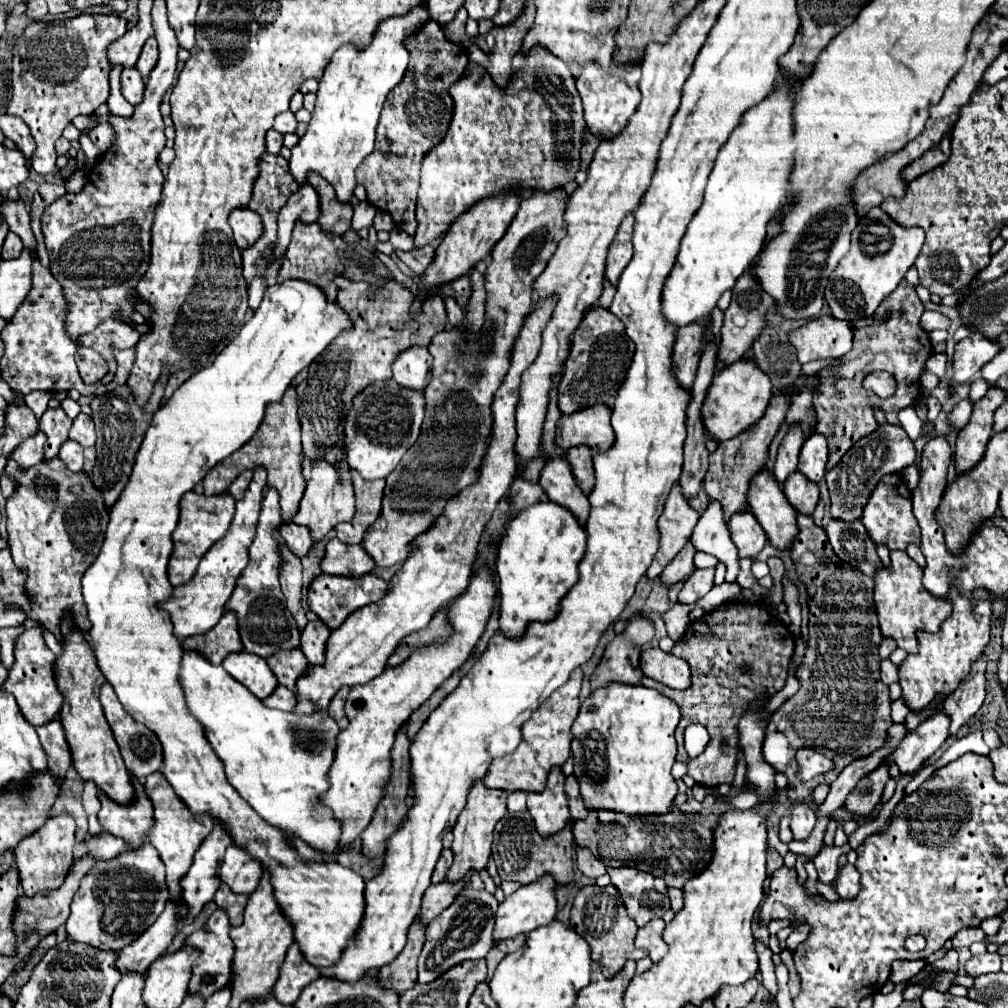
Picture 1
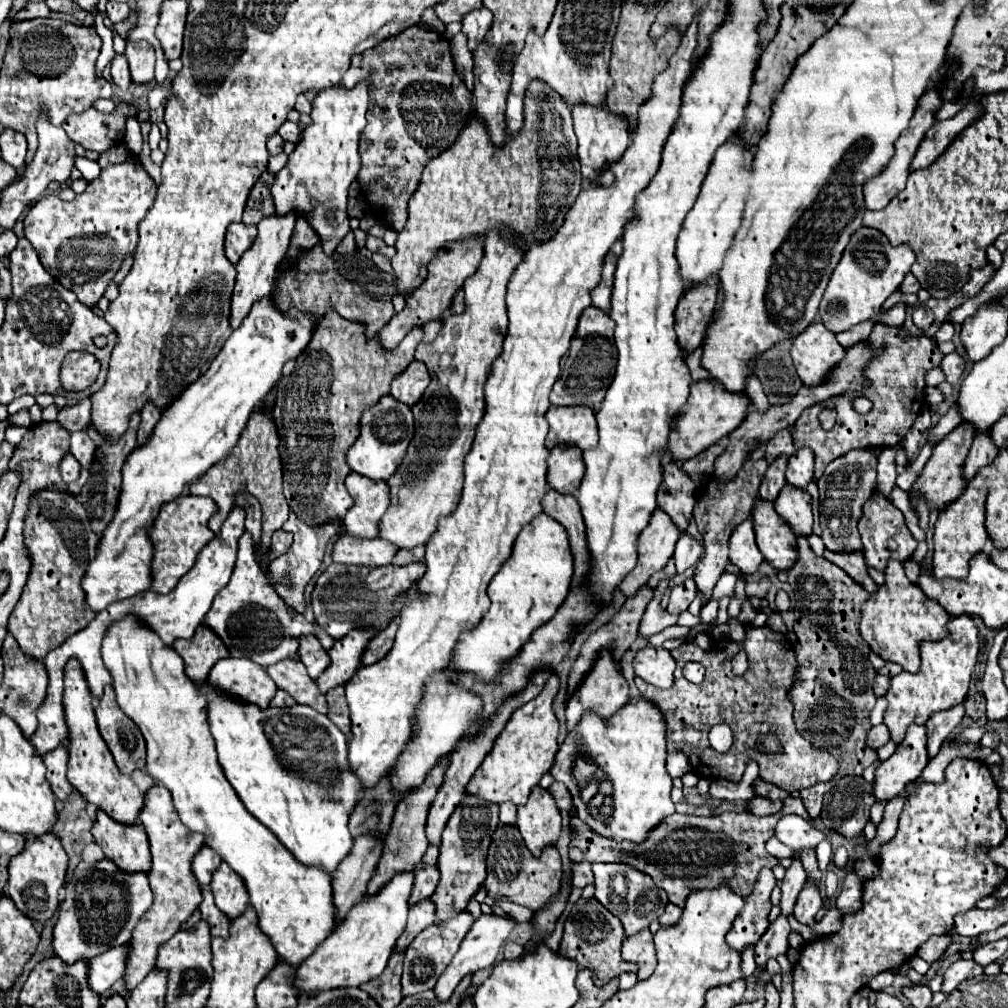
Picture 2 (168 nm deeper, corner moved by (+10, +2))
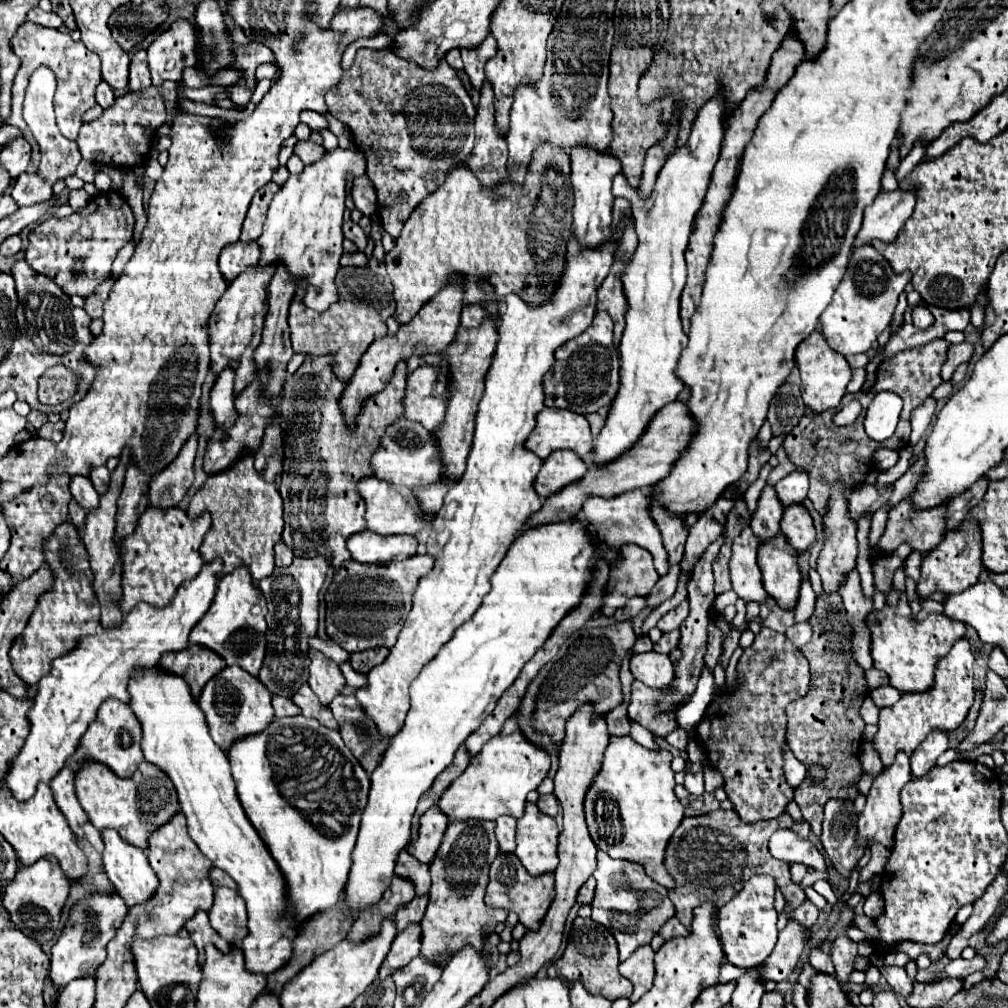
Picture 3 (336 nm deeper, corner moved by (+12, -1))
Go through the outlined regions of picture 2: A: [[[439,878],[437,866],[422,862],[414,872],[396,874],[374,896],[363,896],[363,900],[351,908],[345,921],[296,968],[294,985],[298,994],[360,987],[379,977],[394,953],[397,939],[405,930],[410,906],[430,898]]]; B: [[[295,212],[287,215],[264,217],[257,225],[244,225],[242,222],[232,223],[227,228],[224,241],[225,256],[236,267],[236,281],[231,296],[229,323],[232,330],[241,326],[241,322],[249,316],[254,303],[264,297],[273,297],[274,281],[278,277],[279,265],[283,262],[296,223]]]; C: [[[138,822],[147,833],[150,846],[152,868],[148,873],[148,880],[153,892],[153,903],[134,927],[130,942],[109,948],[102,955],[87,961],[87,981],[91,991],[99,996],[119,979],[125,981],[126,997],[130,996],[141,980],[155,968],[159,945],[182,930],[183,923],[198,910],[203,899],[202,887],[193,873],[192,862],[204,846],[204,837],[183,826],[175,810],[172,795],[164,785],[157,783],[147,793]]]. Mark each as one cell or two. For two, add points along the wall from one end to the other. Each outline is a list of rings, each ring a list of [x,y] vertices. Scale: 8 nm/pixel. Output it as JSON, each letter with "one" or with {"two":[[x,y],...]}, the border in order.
{"A":{"two":[[414,872],[413,885],[407,899],[409,906]]},"B":{"two":[[256,225],[257,233],[251,246],[233,265]]},"C":{"two":[[126,944],[127,952],[122,978]]}}

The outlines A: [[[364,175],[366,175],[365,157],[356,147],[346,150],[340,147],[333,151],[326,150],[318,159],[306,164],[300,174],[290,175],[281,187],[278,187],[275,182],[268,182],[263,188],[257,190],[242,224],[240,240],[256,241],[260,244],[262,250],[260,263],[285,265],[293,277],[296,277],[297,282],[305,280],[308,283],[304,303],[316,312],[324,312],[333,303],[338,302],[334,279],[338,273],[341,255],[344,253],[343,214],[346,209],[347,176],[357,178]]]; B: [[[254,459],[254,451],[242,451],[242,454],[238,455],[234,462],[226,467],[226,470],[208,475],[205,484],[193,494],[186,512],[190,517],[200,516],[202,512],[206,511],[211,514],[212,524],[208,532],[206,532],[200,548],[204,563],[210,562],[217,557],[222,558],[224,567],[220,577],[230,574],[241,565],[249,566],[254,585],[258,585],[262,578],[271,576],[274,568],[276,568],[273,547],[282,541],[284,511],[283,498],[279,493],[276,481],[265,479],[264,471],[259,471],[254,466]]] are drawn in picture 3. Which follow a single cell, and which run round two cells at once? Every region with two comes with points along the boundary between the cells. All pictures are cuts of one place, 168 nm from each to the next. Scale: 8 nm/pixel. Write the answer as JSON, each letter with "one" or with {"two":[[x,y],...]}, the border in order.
{"A":{"two":[[278,187],[265,211],[262,230],[256,240]]},"B":"one"}

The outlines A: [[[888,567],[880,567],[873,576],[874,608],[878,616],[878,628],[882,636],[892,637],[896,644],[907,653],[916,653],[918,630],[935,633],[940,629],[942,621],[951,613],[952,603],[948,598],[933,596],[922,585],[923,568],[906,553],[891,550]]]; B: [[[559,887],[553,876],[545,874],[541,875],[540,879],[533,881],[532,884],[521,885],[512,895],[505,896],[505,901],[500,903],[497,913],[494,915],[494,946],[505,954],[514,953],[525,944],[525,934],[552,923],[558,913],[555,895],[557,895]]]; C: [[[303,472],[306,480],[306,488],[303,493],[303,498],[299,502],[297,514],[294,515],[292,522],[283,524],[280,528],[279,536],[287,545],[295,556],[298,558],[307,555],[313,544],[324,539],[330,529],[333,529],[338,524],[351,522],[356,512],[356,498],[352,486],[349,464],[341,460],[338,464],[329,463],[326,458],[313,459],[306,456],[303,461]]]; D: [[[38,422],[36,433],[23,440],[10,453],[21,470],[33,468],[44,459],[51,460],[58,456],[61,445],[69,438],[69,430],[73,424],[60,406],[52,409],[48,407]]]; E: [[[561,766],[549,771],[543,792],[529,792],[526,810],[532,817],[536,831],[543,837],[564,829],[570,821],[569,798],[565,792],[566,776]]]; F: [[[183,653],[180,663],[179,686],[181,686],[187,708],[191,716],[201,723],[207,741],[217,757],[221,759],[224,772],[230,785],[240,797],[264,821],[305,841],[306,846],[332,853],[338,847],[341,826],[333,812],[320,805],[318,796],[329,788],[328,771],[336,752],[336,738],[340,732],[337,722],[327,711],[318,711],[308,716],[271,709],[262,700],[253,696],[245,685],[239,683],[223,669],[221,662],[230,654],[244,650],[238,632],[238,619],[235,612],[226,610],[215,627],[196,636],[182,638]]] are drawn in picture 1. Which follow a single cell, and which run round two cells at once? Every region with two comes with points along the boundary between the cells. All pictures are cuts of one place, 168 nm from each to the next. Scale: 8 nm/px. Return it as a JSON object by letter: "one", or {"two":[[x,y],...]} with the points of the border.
{"A":"one","B":{"two":[[524,935],[520,933],[495,941]]},"C":{"two":[[292,522],[302,524],[309,531],[312,544]]},"D":{"two":[[38,430],[45,436],[44,458]]},"E":"one","F":{"two":[[183,650],[198,650],[208,660],[220,665]]}}

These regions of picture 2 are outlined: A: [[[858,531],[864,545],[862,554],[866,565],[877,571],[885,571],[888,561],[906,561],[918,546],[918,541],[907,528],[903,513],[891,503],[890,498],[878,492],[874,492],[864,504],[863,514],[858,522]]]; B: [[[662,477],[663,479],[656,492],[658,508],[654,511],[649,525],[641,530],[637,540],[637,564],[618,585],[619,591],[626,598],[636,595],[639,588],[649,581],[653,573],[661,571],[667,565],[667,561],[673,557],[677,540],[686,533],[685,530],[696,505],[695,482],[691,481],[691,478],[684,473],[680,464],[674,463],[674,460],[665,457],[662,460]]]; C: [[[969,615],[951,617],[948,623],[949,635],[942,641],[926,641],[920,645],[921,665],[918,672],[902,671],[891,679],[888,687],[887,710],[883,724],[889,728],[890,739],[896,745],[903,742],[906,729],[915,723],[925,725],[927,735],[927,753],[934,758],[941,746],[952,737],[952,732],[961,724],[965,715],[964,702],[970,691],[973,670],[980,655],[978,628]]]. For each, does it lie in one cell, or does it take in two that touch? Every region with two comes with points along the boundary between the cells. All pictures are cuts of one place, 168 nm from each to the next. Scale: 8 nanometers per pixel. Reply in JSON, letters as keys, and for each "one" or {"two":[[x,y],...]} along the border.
{"A":"one","B":{"two":[[658,508],[670,518],[680,535]]},"C":{"two":[[963,703],[961,702],[934,713],[925,724]]}}

